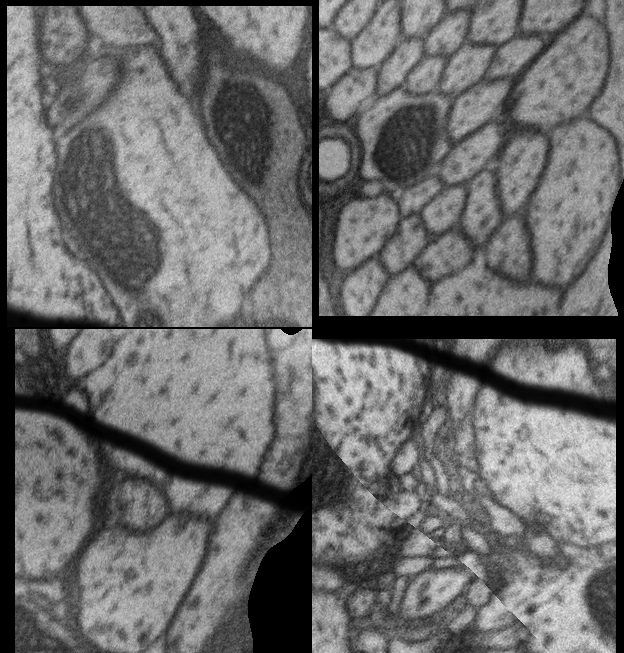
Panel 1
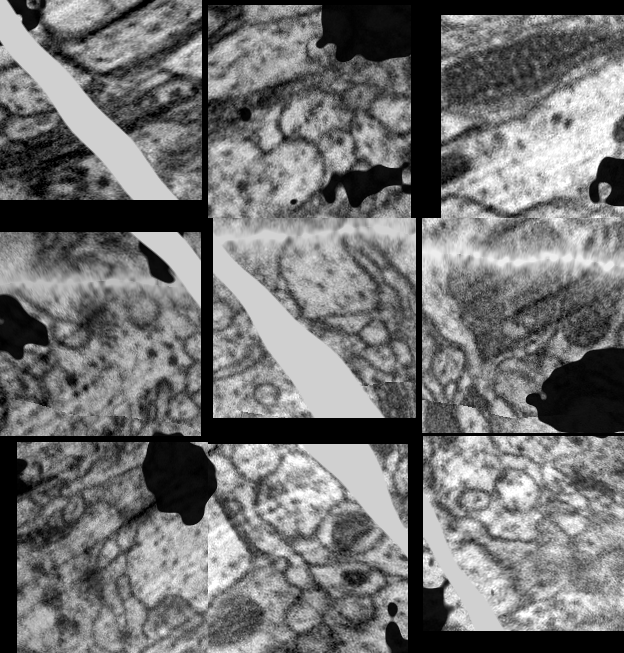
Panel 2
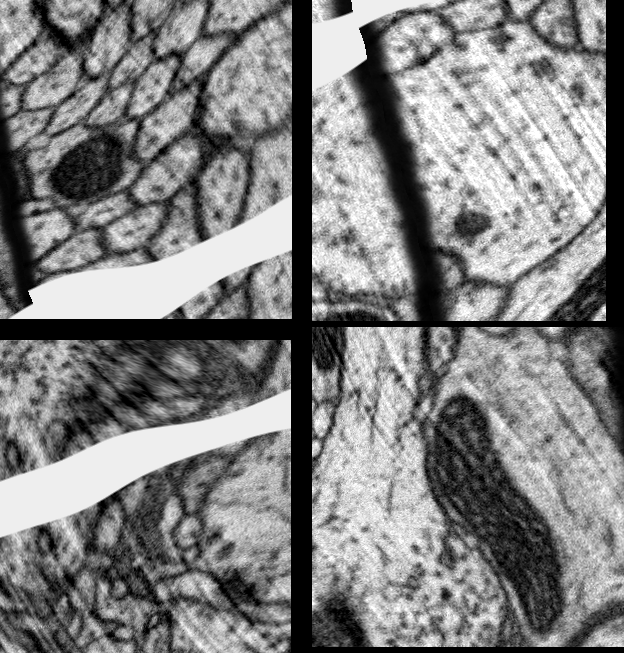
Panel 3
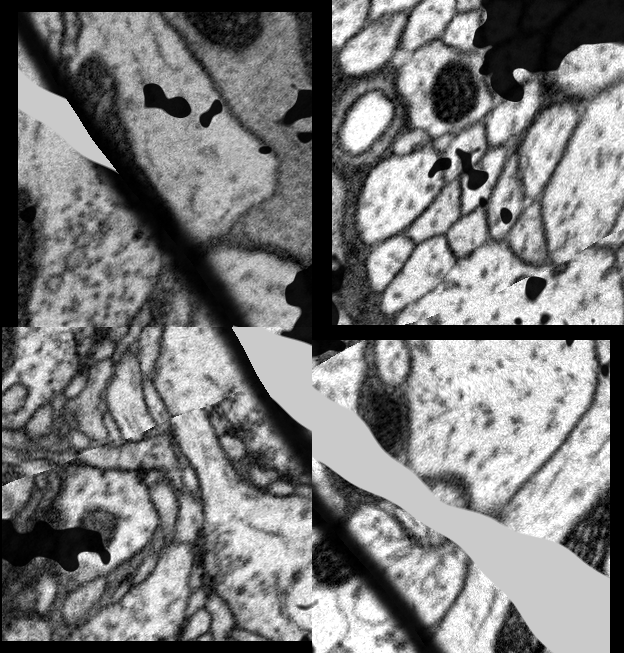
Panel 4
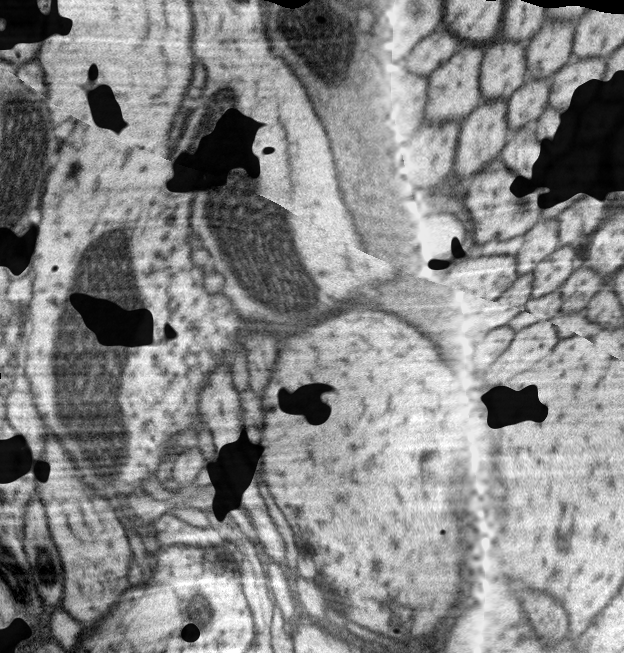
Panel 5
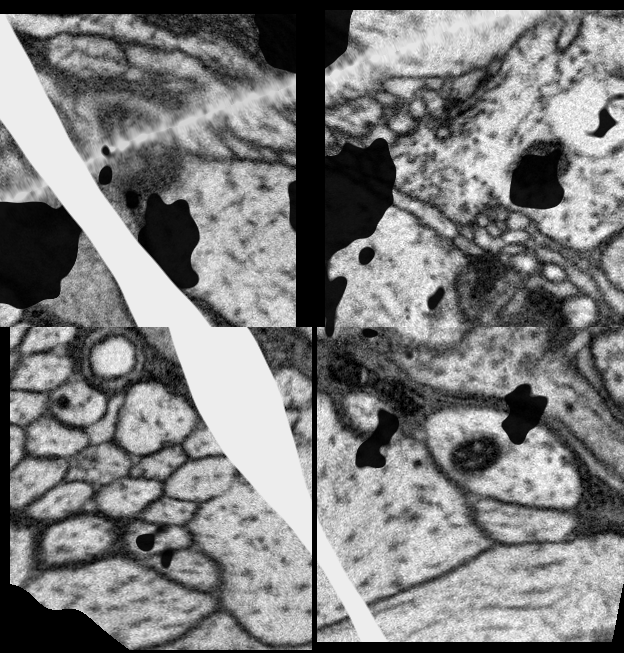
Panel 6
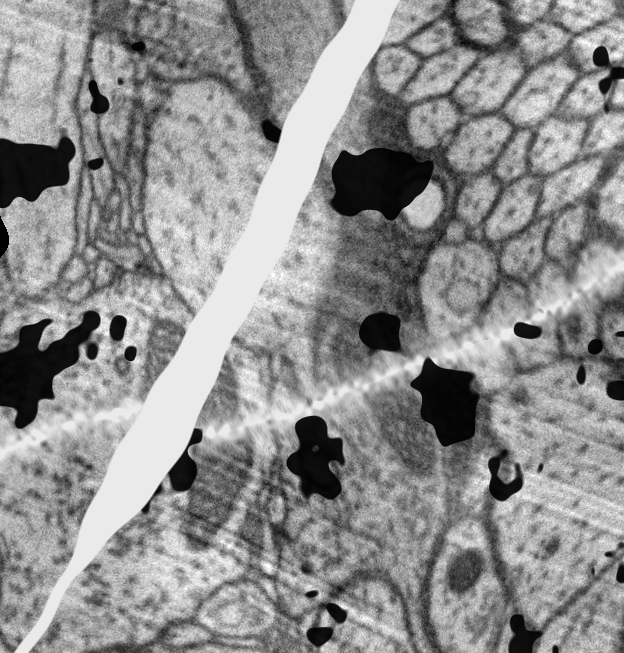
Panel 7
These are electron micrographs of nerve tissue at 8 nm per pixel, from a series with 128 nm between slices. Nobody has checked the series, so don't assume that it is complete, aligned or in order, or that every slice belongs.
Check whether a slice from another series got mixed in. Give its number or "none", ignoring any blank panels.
2

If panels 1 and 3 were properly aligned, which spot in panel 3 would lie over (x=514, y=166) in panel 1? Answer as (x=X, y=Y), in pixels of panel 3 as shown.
(x=218, y=170)

